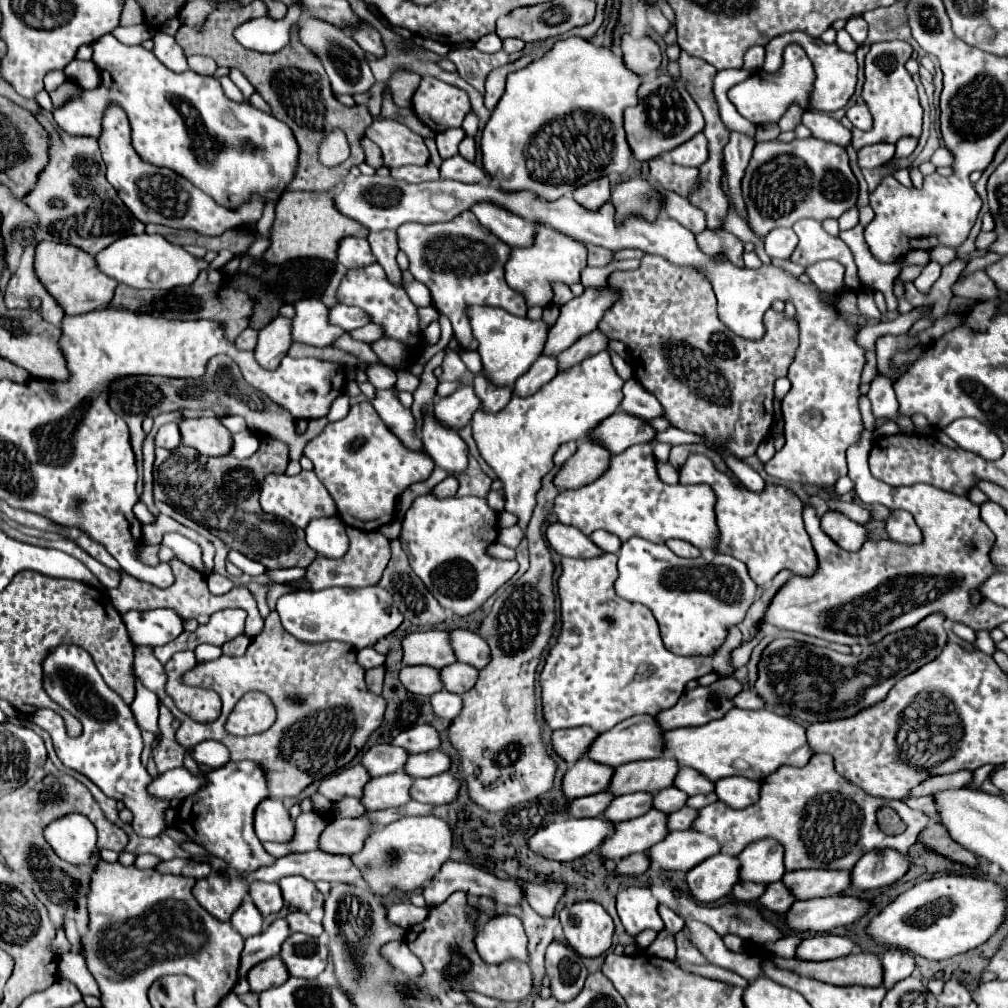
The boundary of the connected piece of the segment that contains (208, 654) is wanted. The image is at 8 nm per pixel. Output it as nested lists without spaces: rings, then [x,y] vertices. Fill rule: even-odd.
[[[201,644],[201,646],[195,648],[195,656],[197,656],[197,662],[207,662],[207,660],[219,658],[221,656],[221,648],[213,646],[213,644]]]

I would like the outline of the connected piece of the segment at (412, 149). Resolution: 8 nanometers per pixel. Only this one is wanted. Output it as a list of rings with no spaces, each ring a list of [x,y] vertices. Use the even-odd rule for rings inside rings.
[[[375,120],[367,128],[365,136],[381,148],[383,158],[389,162],[385,162],[387,168],[397,168],[405,164],[423,166],[429,162],[429,150],[423,138],[397,120]]]

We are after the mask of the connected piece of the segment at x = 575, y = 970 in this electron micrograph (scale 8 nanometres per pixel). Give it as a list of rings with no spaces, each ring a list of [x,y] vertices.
[[[553,940],[545,952],[545,968],[551,978],[551,992],[559,1002],[567,1002],[581,992],[587,968],[583,958],[571,946]]]

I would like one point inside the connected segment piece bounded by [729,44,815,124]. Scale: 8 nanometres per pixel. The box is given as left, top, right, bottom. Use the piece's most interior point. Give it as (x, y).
(763, 98)

